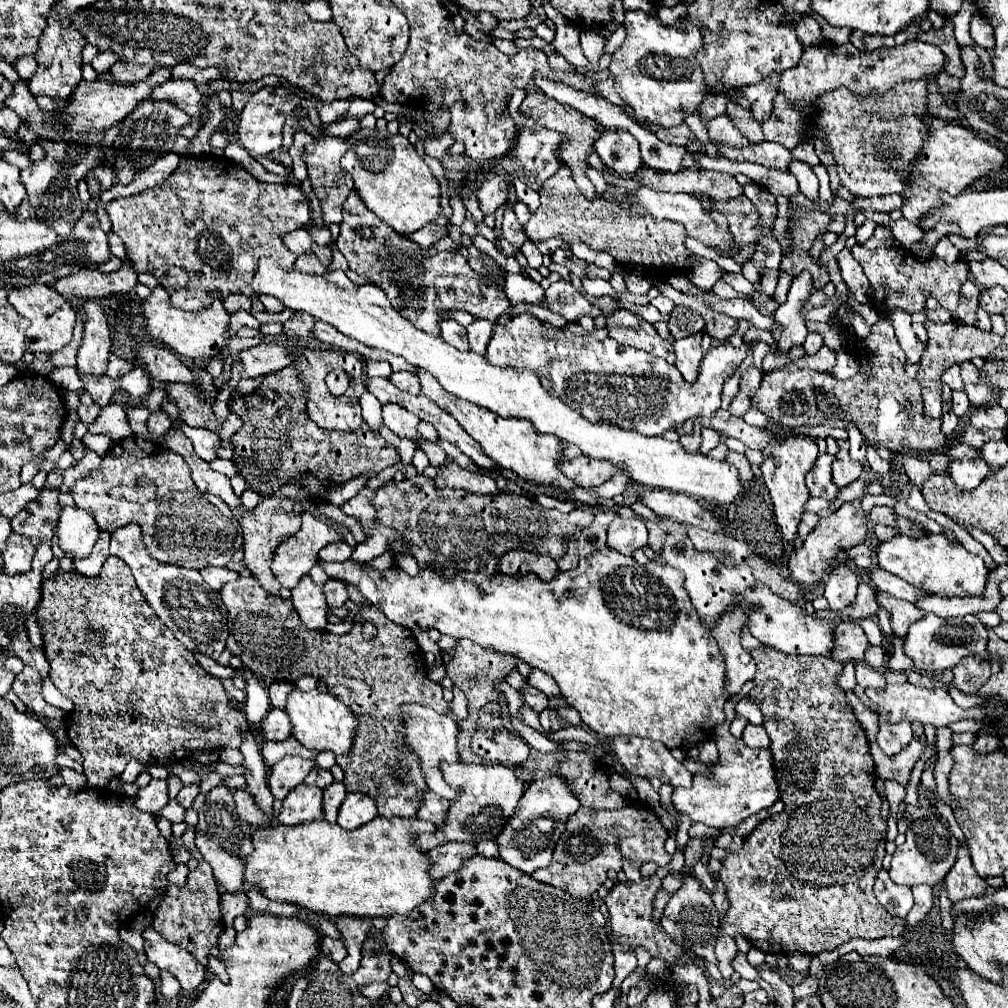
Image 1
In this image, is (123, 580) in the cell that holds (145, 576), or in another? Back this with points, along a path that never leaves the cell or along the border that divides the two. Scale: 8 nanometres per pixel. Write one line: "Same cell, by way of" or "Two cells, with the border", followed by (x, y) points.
Two cells, with the border (110, 555), (122, 559), (128, 565), (135, 578), (137, 587), (147, 598), (157, 617), (185, 646)

